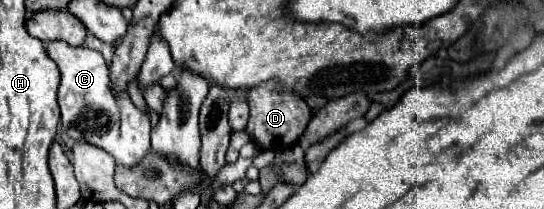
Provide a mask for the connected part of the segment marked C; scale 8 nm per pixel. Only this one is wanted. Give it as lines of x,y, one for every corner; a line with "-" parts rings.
49,41
45,51
61,71
57,99
65,133
75,141
97,143
97,147
103,147
123,167
139,165
151,153
151,123
149,117
141,113
129,97
117,97
113,93
109,67
103,55
87,47
71,47
65,41

